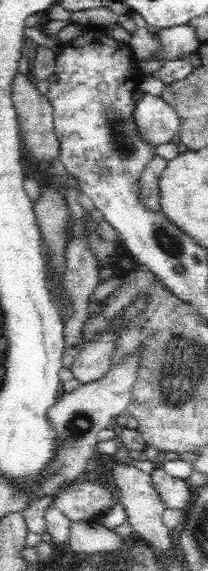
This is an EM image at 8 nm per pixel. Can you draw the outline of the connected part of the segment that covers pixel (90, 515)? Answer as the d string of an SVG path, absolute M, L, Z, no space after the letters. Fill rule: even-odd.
M97 480L72 482L54 496L54 504L69 521L96 522L107 507L117 502L115 494Z

